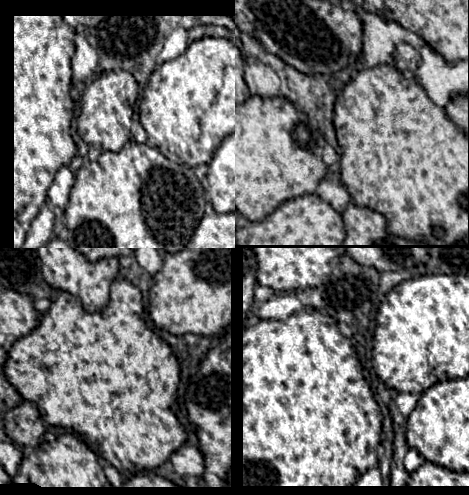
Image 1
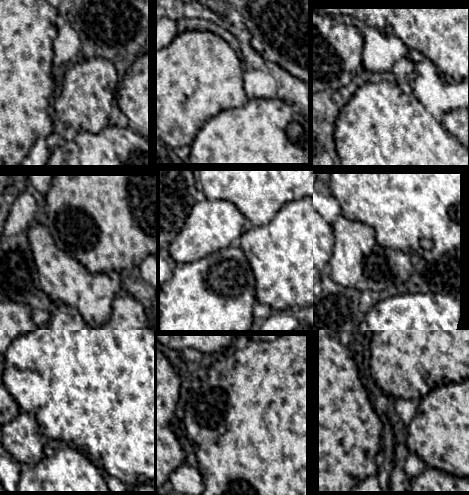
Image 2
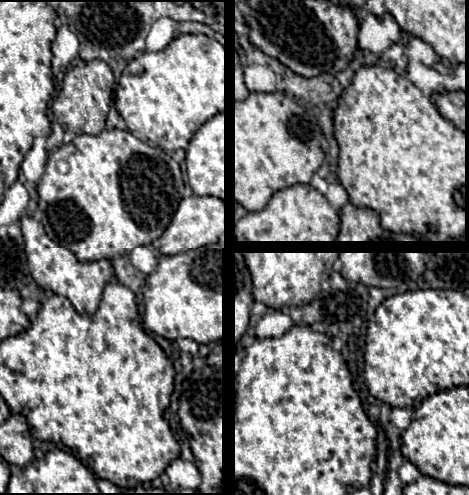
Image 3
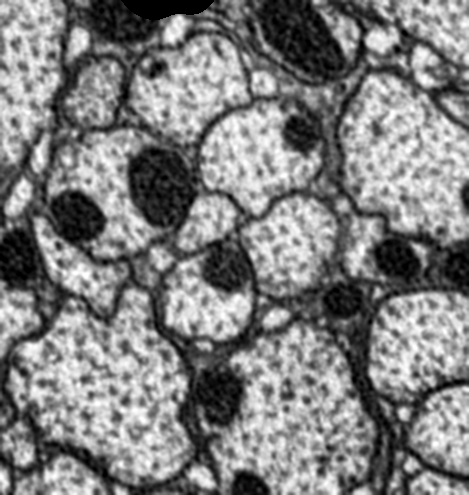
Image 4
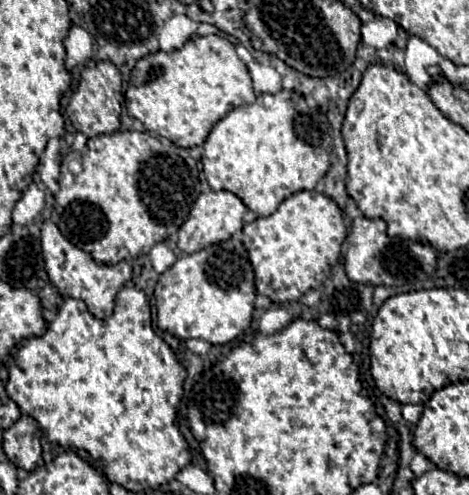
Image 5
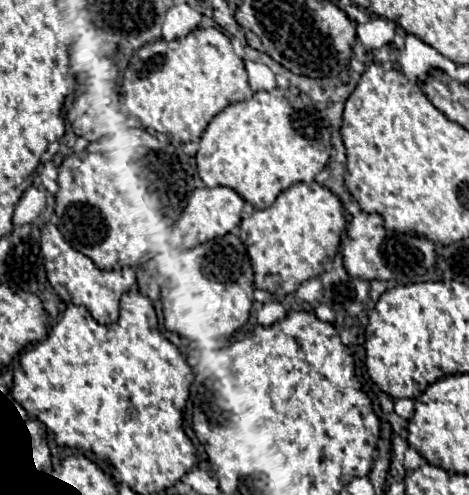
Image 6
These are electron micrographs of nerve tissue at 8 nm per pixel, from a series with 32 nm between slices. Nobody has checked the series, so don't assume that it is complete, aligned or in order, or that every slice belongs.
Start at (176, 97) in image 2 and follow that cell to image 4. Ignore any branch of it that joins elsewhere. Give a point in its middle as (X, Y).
(180, 91)

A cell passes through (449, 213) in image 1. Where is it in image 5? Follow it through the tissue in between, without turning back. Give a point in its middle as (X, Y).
(433, 181)

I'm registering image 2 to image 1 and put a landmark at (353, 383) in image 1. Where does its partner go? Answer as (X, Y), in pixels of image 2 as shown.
(349, 393)

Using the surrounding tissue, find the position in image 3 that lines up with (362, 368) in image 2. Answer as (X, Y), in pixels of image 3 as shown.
(355, 377)

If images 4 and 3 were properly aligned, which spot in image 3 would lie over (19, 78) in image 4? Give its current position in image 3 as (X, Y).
(9, 83)

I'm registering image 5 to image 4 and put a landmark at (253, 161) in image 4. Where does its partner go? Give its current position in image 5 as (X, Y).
(260, 160)

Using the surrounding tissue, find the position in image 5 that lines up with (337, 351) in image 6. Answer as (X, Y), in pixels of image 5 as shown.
(342, 357)

